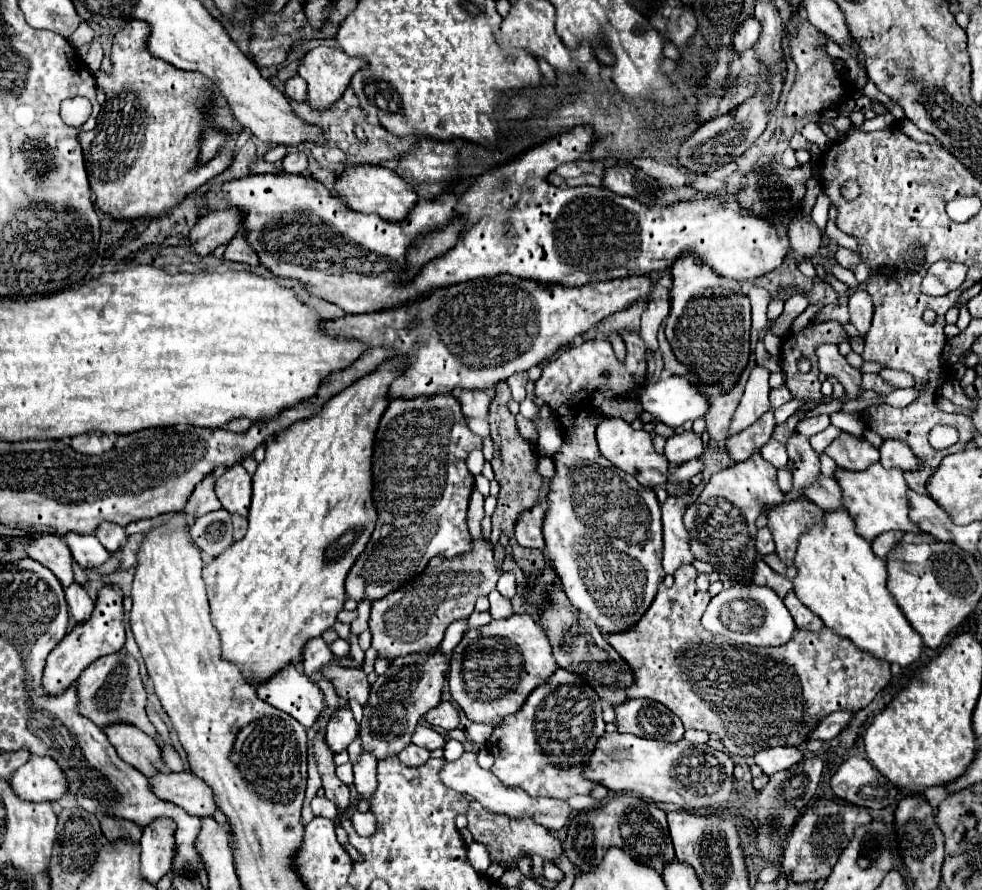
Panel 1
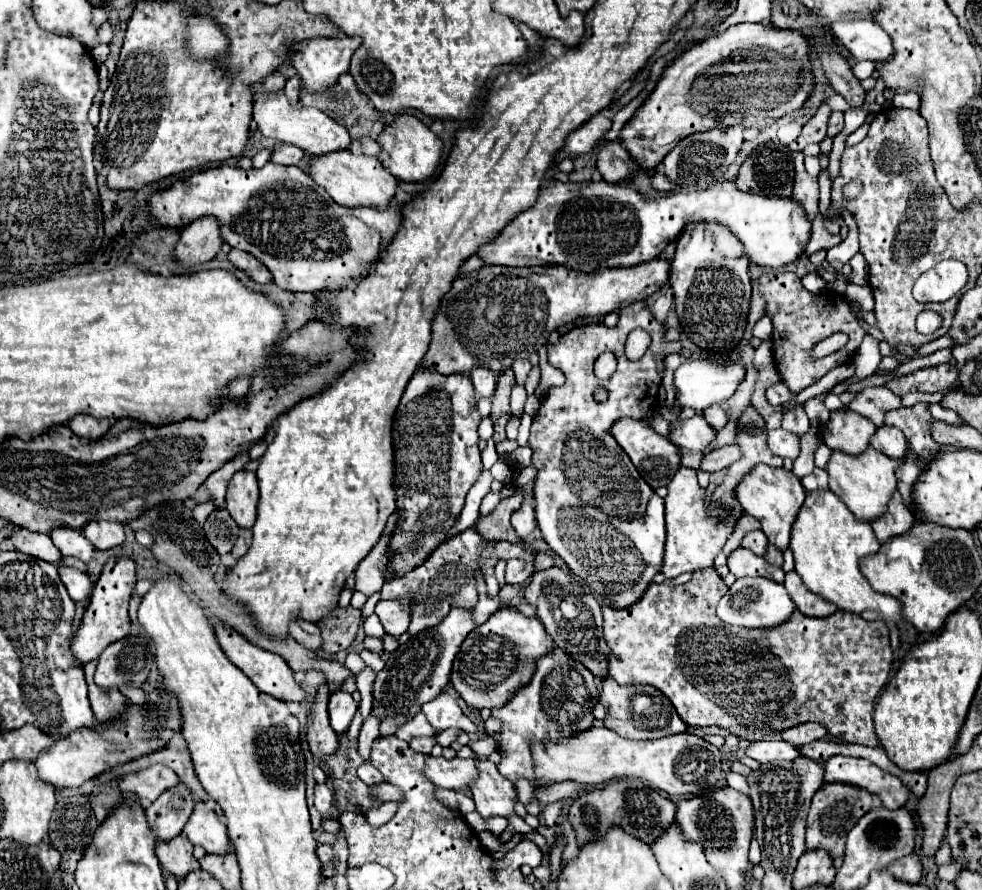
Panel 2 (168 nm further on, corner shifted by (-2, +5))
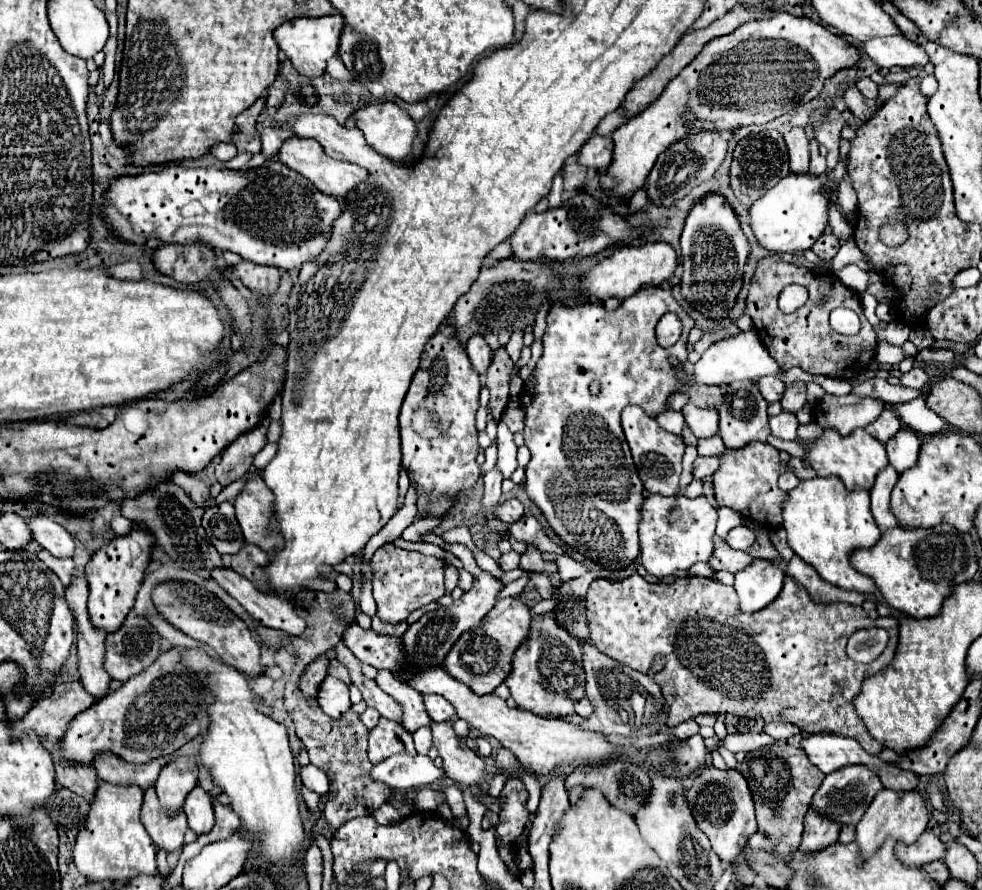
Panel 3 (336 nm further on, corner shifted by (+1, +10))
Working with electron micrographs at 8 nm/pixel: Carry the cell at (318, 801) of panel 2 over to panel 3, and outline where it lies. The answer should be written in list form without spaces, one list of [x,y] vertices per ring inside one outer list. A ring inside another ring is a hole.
[[[311,763],[307,767],[299,769],[299,777],[301,777],[301,783],[307,789],[315,791],[317,795],[325,795],[329,791],[329,779],[327,779],[327,775],[321,769],[317,769],[315,765],[311,765]]]

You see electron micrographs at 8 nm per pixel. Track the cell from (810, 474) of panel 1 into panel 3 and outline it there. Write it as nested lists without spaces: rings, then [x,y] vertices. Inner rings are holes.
[[[797,381],[793,385],[787,385],[785,387],[785,395],[781,399],[781,405],[785,411],[793,411],[797,413],[801,409],[801,405],[805,405],[805,383],[803,381]]]

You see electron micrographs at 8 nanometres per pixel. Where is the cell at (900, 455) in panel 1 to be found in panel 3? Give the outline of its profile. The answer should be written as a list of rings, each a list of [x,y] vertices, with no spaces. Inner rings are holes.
[[[885,407],[885,411],[873,423],[869,423],[865,427],[865,431],[881,443],[887,443],[899,429],[901,429],[901,421],[899,421],[897,413],[893,413],[893,409],[889,409],[889,407]]]

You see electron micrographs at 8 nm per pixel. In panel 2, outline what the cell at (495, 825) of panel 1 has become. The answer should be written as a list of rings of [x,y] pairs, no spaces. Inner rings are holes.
[[[486,760],[486,762],[478,762],[476,766],[480,770],[480,778],[476,784],[470,786],[470,790],[480,816],[508,818],[510,814],[514,814],[514,806],[518,802],[514,784],[508,782],[506,778],[500,778],[494,762]]]

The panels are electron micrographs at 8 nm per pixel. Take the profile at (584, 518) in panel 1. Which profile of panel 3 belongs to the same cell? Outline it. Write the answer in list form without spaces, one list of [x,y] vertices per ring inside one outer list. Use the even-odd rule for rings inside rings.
[[[649,285],[649,287],[643,287],[641,291],[637,291],[635,295],[627,297],[621,301],[621,305],[615,309],[615,311],[607,311],[603,307],[601,301],[595,301],[595,303],[583,303],[583,305],[575,305],[575,307],[567,307],[563,303],[553,303],[551,309],[549,309],[549,315],[547,315],[547,329],[545,329],[545,335],[543,335],[543,355],[541,359],[537,361],[535,365],[535,371],[529,379],[525,379],[523,383],[523,409],[525,409],[525,445],[527,449],[531,451],[531,461],[529,465],[525,467],[525,491],[527,495],[535,501],[535,505],[543,511],[545,519],[549,521],[549,525],[555,529],[555,533],[567,543],[571,545],[573,549],[577,549],[579,555],[587,557],[587,559],[593,559],[595,563],[607,567],[607,569],[623,569],[631,563],[635,563],[637,555],[639,555],[639,535],[637,535],[637,529],[639,529],[639,521],[641,521],[641,501],[643,501],[643,483],[635,471],[635,465],[633,465],[633,459],[631,459],[631,451],[629,451],[629,445],[625,441],[625,433],[623,433],[623,427],[621,427],[621,411],[627,407],[627,405],[639,405],[645,409],[651,417],[655,417],[658,414],[661,415],[663,411],[669,409],[667,405],[667,399],[671,393],[683,389],[683,385],[679,383],[679,369],[683,367],[683,363],[687,361],[687,337],[689,337],[689,331],[693,329],[693,319],[689,317],[689,313],[673,299],[671,291],[667,289],[661,289],[661,287],[655,287],[655,285]],[[665,313],[677,313],[681,315],[681,321],[683,321],[683,333],[681,333],[681,339],[673,345],[675,347],[675,357],[679,359],[679,367],[673,367],[667,357],[669,357],[669,347],[663,349],[659,347],[657,339],[655,339],[655,325],[657,321],[665,315]],[[597,379],[601,381],[601,391],[599,395],[591,395],[589,393],[589,383]]]

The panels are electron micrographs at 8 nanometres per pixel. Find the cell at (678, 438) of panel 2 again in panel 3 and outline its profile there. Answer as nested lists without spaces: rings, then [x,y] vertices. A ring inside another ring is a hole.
[[[687,403],[681,409],[681,413],[685,417],[685,423],[695,433],[697,439],[717,435],[717,409],[713,409],[713,407],[697,407],[693,403]]]

